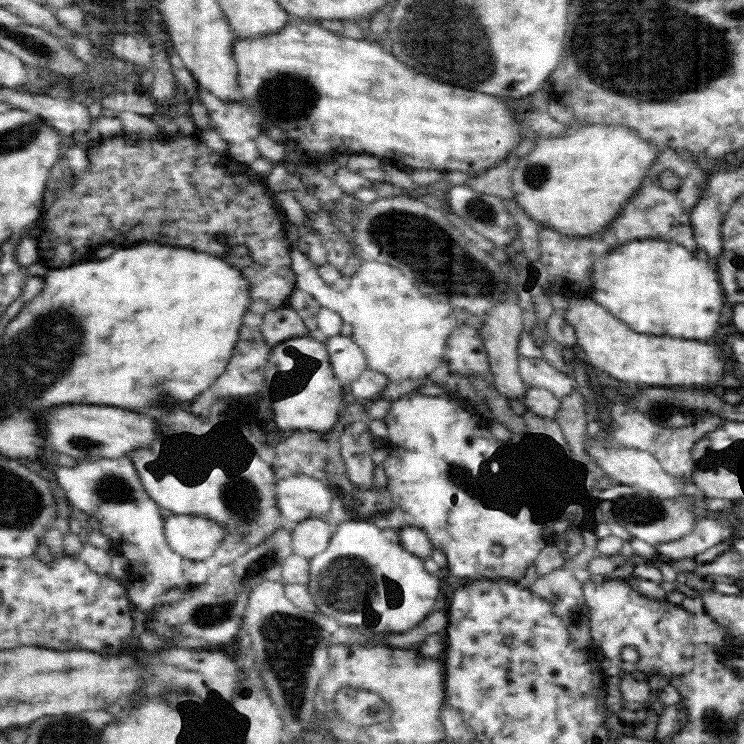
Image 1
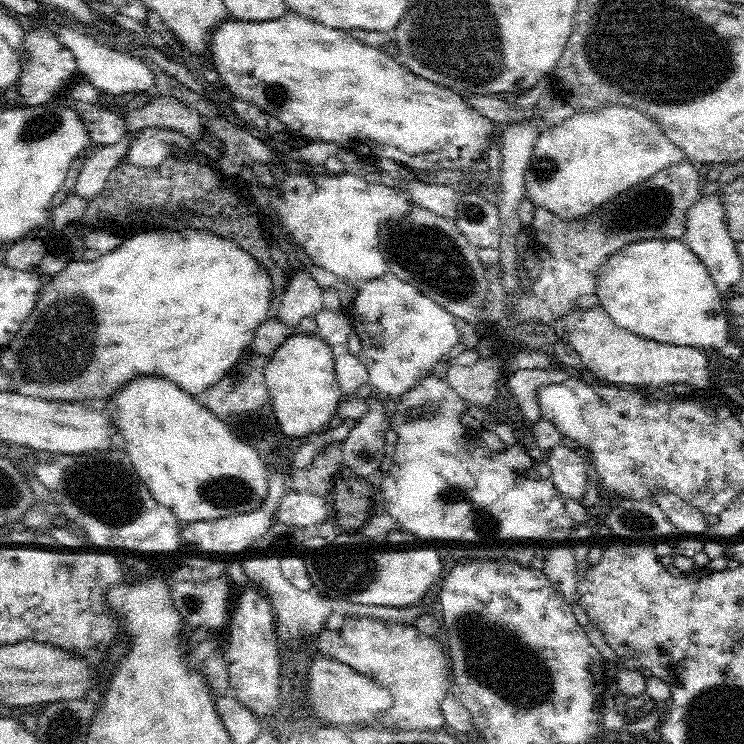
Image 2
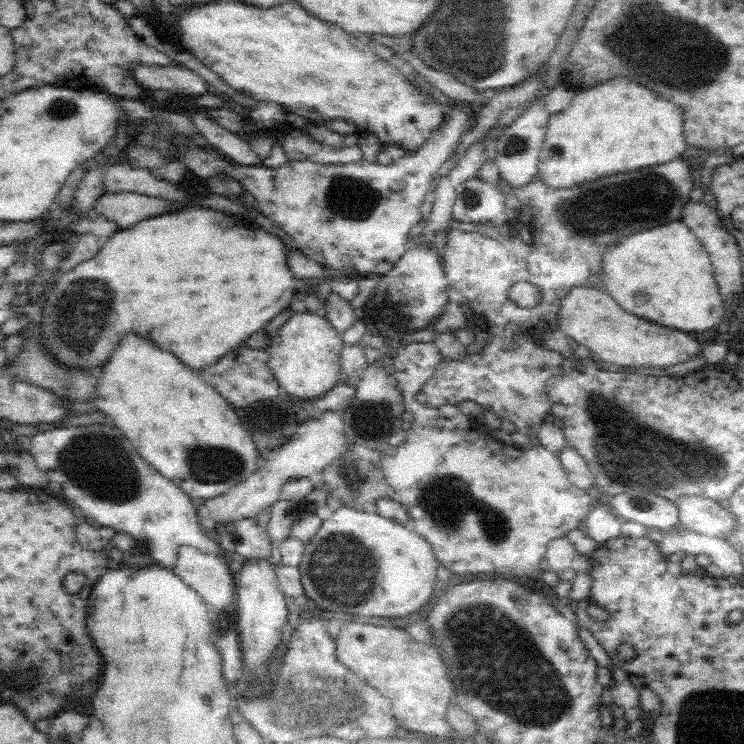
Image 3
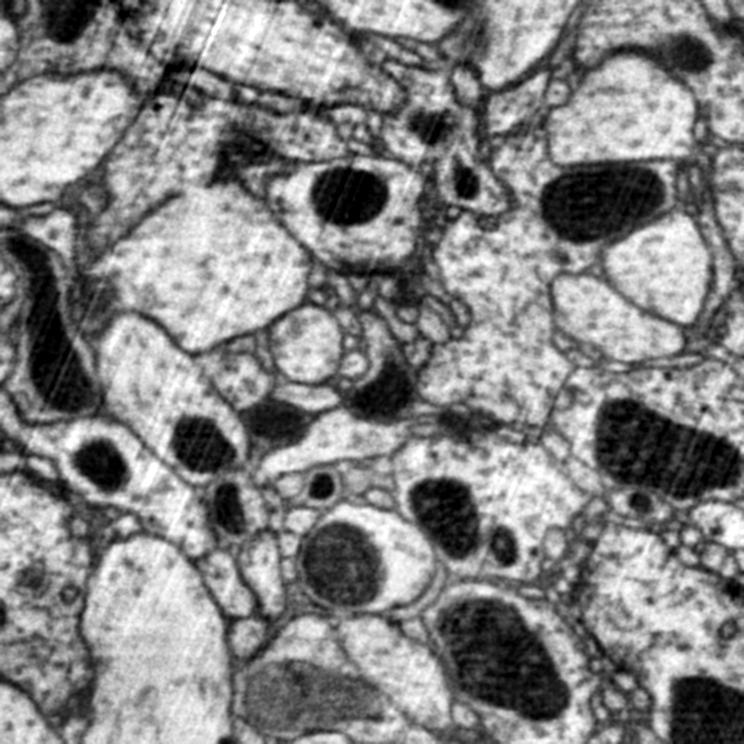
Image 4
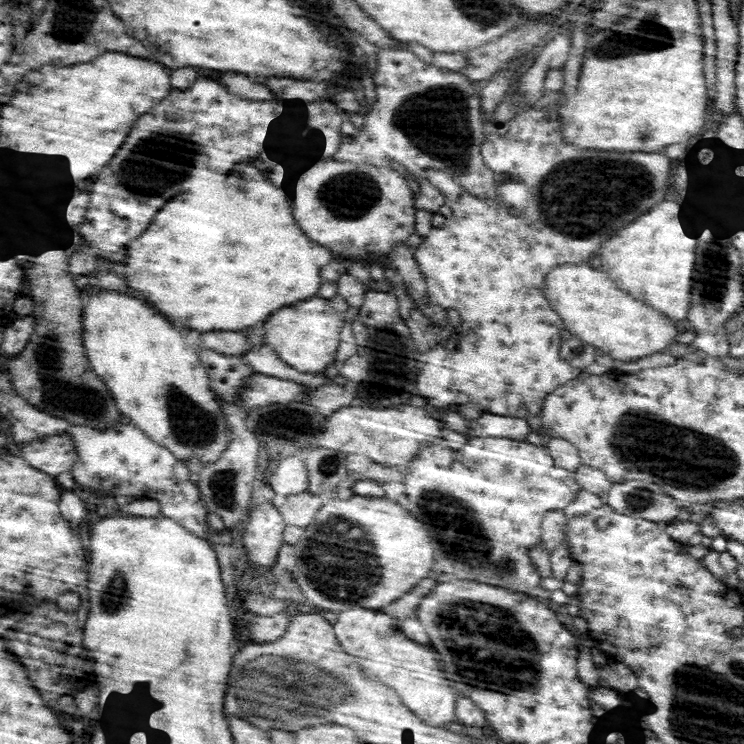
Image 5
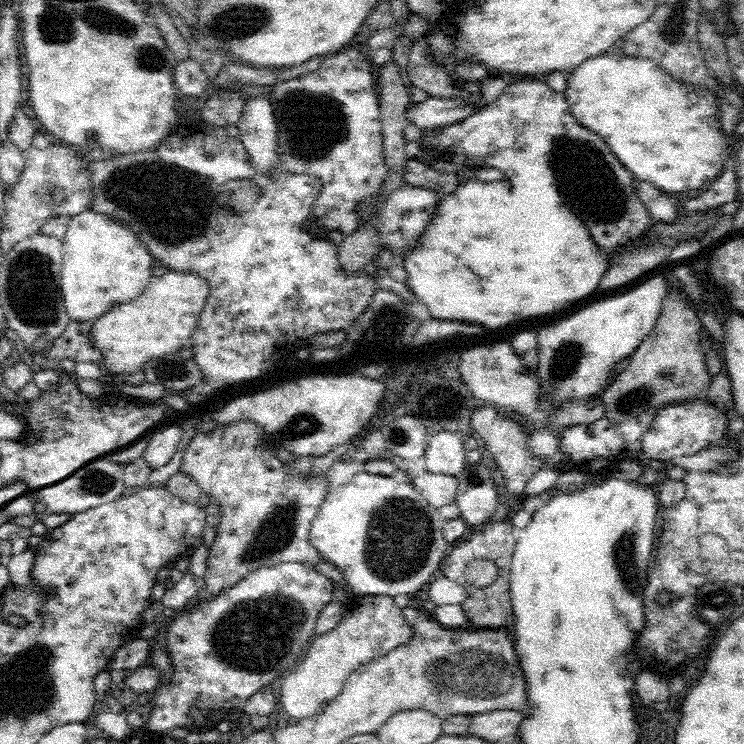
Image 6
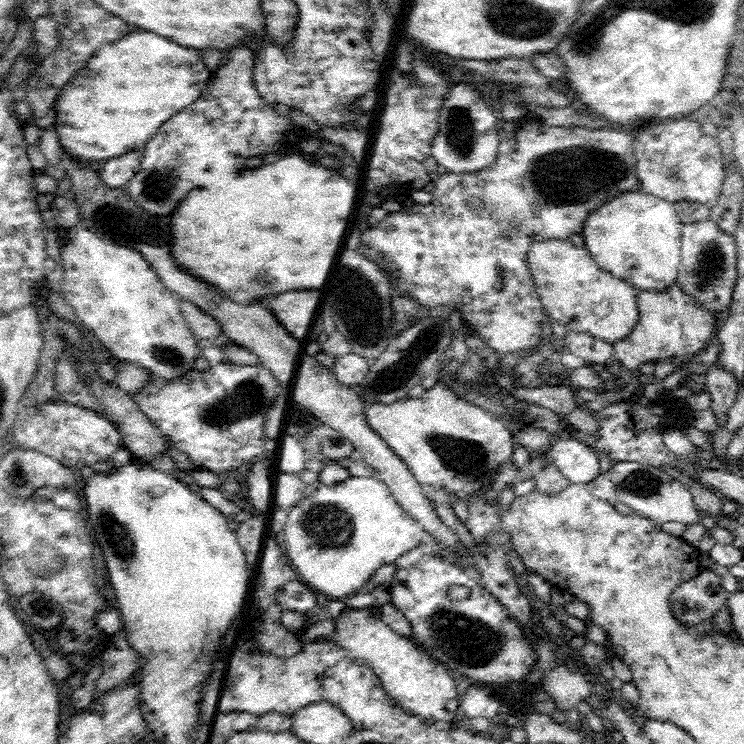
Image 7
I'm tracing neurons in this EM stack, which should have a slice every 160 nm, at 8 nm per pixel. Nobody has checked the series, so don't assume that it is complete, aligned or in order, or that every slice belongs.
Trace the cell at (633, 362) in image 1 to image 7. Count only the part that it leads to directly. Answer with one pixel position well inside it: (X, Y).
(575, 292)

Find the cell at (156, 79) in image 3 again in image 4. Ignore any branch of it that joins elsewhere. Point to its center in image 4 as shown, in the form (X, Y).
(212, 86)

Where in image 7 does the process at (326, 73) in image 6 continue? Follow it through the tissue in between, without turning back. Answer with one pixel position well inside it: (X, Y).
(390, 132)

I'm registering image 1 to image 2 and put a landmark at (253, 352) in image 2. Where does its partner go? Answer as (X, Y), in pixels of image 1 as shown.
(253, 342)

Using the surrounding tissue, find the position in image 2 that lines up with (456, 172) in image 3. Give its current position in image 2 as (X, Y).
(456, 178)

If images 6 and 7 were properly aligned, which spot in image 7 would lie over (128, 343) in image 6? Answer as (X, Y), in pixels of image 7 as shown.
(613, 324)

